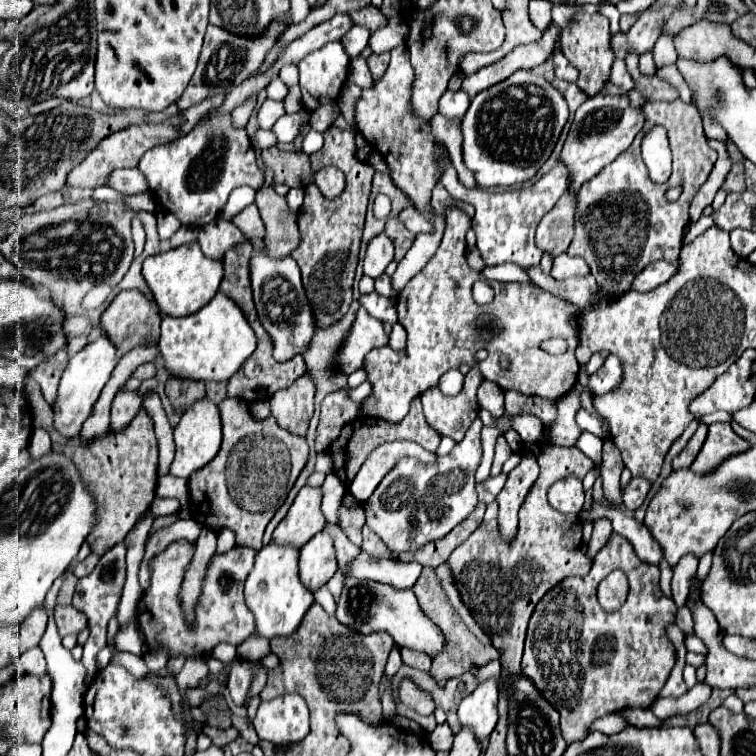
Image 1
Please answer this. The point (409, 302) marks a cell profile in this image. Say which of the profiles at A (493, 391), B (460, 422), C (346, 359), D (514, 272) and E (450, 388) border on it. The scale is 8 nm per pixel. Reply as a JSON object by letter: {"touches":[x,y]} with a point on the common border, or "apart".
{"A":{"touches":[495,383]},"B":{"touches":[479,371]},"C":{"touches":[369,352]},"D":{"touches":[511,281]},"E":{"touches":[444,373]}}

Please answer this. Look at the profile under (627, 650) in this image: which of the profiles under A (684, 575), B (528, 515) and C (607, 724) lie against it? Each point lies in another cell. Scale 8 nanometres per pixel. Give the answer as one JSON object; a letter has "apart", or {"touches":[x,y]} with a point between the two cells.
{"A":{"touches":[674,602]},"B":{"touches":[537,604]},"C":{"touches":[603,716]}}

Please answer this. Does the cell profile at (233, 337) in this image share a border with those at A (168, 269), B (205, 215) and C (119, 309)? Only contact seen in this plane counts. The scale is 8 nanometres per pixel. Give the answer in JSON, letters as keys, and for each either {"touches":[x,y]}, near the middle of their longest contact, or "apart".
{"A":{"touches":[194,311]},"B":"apart","C":{"touches":[160,330]}}

